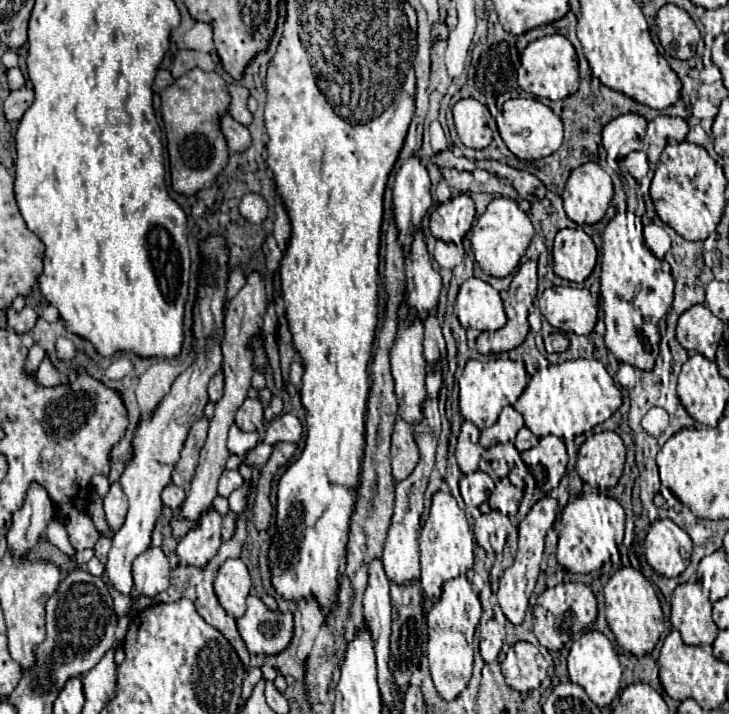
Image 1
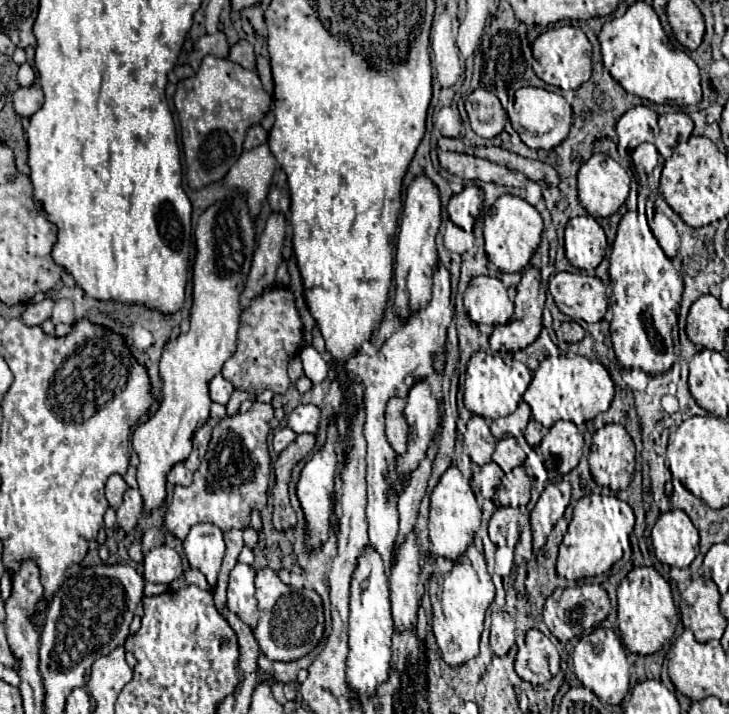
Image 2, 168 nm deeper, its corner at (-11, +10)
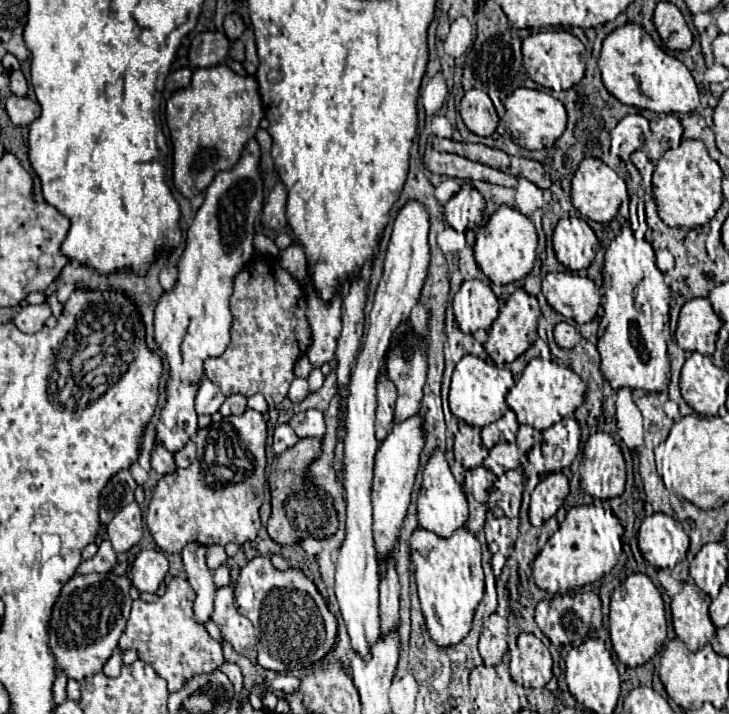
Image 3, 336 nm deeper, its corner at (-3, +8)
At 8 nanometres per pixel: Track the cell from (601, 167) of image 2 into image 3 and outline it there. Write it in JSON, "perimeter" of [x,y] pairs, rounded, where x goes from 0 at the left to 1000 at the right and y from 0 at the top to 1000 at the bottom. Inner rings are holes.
{"perimeter":[[[802,221],[794,230],[794,235],[786,246],[783,280],[800,305],[808,305],[808,308],[824,311],[824,314],[838,311],[838,305],[846,303],[846,294],[857,277],[860,277],[860,261],[857,261],[855,249],[849,249],[846,241],[838,238],[830,227],[824,227],[822,221]]]}

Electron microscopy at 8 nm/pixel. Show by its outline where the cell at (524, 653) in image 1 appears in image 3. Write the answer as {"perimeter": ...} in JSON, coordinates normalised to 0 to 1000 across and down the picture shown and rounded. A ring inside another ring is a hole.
{"perimeter":[[[712,888],[709,916],[701,922],[701,947],[709,958],[739,964],[748,961],[759,941],[759,924],[745,899],[728,888]]]}

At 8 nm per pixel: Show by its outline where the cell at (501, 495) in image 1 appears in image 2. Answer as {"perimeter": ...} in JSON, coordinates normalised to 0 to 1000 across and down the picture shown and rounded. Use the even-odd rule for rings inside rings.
{"perimeter":[[[717,653],[691,665],[682,683],[679,702],[689,710],[716,711],[727,702],[728,674]]]}

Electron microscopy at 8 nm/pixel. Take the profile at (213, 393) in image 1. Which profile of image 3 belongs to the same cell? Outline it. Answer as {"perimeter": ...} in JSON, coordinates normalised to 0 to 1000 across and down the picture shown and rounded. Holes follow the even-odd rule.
{"perimeter":[[[278,529],[273,549],[270,549],[270,557],[267,557],[267,577],[289,583],[300,574],[306,560],[309,560],[306,549],[287,529]]]}

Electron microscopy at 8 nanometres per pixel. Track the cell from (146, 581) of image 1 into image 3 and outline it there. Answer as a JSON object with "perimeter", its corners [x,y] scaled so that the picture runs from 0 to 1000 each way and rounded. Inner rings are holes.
{"perimeter":[[[193,770],[182,787],[182,821],[191,829],[215,829],[232,798],[232,787],[218,770]]]}

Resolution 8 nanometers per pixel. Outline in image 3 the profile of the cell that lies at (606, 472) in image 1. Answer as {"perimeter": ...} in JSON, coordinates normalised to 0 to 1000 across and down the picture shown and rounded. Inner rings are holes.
{"perimeter":[[[816,605],[802,619],[797,683],[819,700],[838,700],[855,692],[857,644],[852,627],[846,627],[844,616],[830,605]]]}

